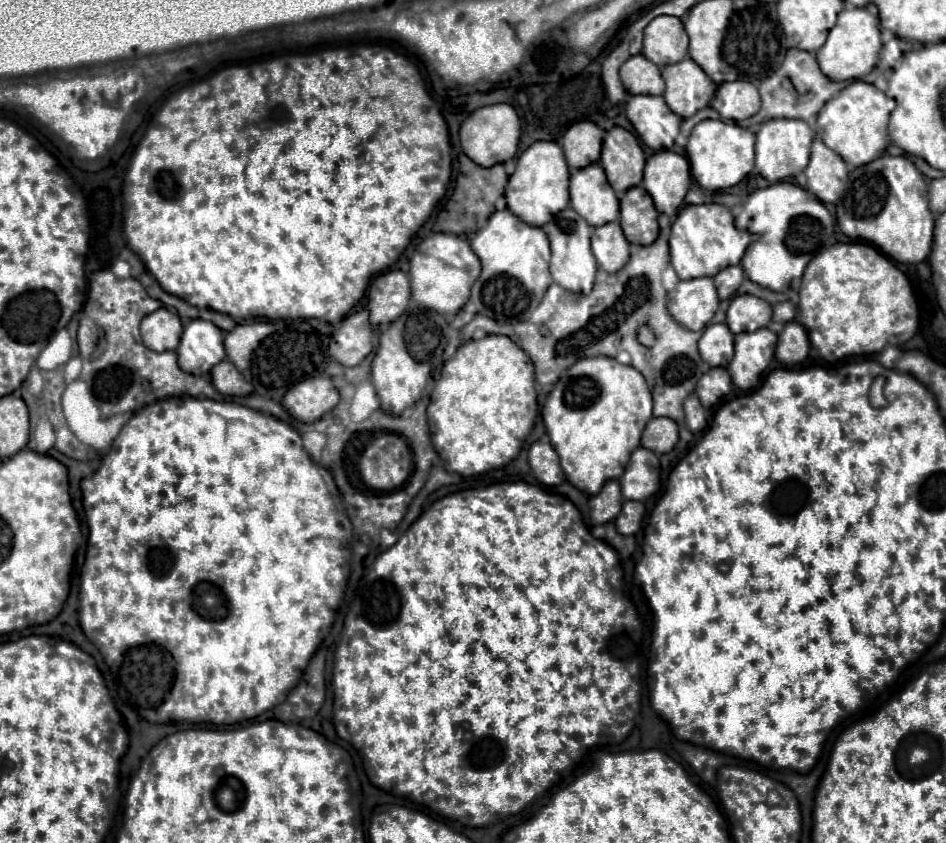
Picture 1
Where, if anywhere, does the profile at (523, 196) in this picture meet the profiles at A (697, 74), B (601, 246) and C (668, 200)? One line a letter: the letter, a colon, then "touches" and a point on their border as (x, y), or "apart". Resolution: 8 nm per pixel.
A: apart
B: apart
C: apart

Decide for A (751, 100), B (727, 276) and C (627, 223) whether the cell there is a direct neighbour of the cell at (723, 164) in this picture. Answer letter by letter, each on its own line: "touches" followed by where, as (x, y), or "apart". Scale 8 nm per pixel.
A: touches (731, 121)
B: apart
C: apart

